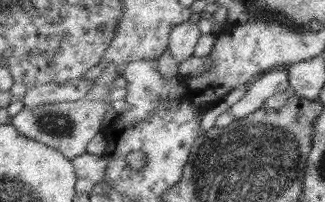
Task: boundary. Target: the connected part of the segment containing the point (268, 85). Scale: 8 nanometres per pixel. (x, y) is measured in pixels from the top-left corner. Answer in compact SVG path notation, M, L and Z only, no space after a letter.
M286 68L266 72L266 75L262 75L260 79L253 80L250 83L250 89L246 91L246 95L238 103L230 107L227 112L234 113L236 119L242 118L262 108L264 103L276 93L289 89L290 85Z

